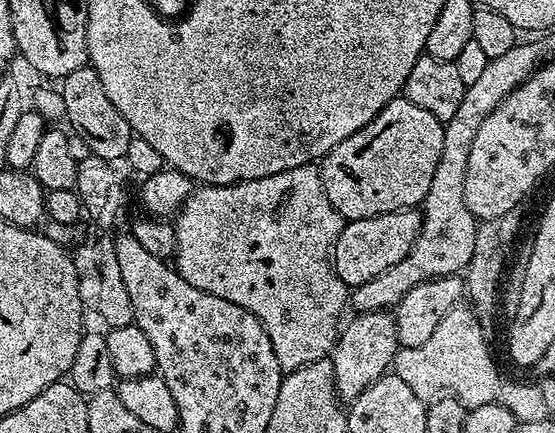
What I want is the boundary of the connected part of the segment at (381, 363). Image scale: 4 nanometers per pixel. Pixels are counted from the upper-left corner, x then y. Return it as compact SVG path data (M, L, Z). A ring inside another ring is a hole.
M391 312L356 313L353 321L341 328L336 347L330 354L334 367L336 391L345 402L350 403L367 385L392 369L392 361L400 348L396 334L396 318Z

